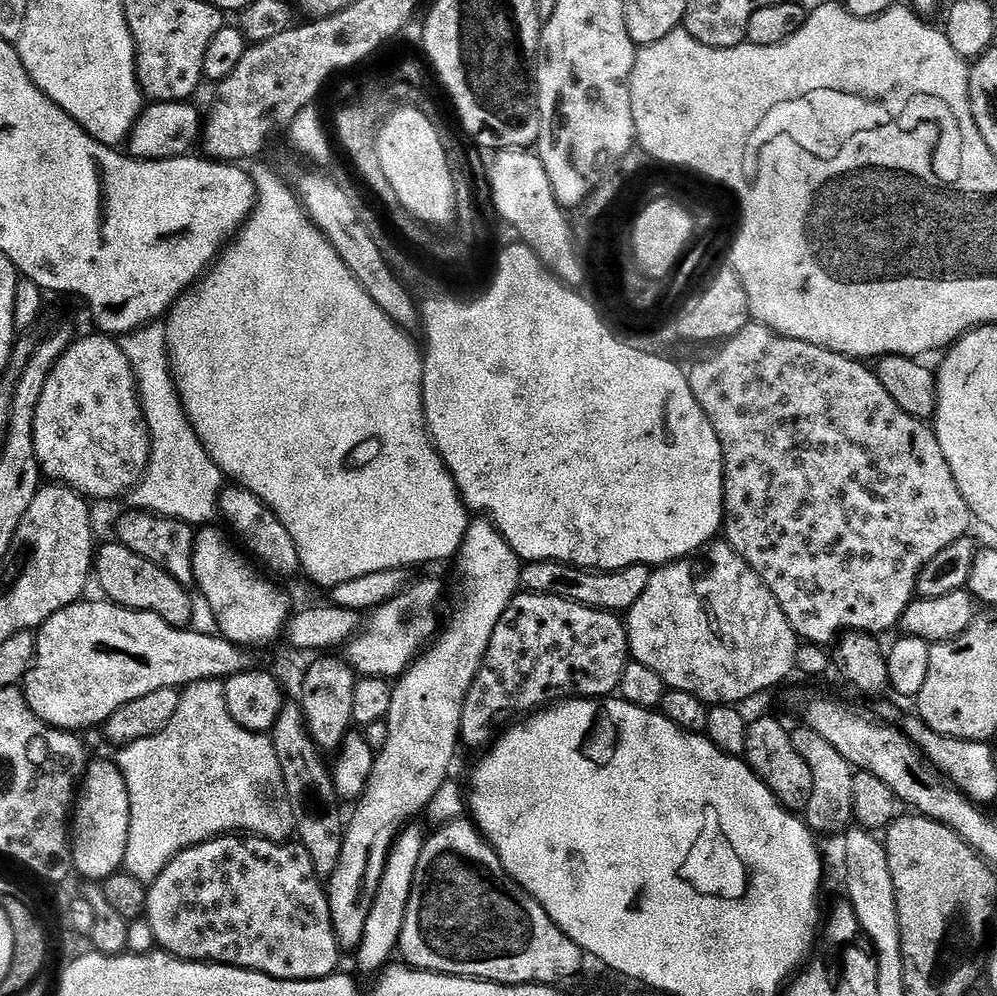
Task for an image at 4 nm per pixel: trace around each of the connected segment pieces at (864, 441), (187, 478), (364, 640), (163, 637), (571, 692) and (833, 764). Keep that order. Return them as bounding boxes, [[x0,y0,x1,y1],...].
[[687,322,974,646],[122,322,222,525],[347,580,444,678],[22,598,253,733],[460,591,630,750],[791,726,858,837]]

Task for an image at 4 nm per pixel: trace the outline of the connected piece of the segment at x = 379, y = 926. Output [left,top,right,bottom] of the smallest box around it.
[354,822,426,977]

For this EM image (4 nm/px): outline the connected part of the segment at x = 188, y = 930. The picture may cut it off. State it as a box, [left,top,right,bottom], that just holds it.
[146,834,342,980]

